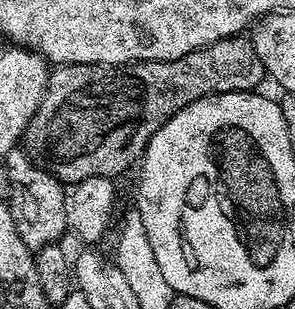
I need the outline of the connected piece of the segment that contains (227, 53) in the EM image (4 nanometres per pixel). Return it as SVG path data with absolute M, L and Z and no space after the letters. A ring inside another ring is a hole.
M234 35L232 39L222 39L208 47L197 49L193 53L185 53L185 57L177 57L170 63L125 63L122 67L102 67L101 65L81 65L80 63L68 63L54 68L47 76L47 88L41 97L41 105L37 105L37 113L29 121L29 125L23 130L21 146L27 152L27 156L37 166L44 167L47 172L55 176L64 185L74 185L85 181L85 177L109 177L115 179L123 175L131 166L134 168L140 162L141 156L147 150L147 143L181 109L193 105L193 101L203 99L206 95L220 95L221 93L233 93L234 91L255 91L265 80L265 72L261 65L261 57L257 57L257 49L253 49L250 38L243 35Z

